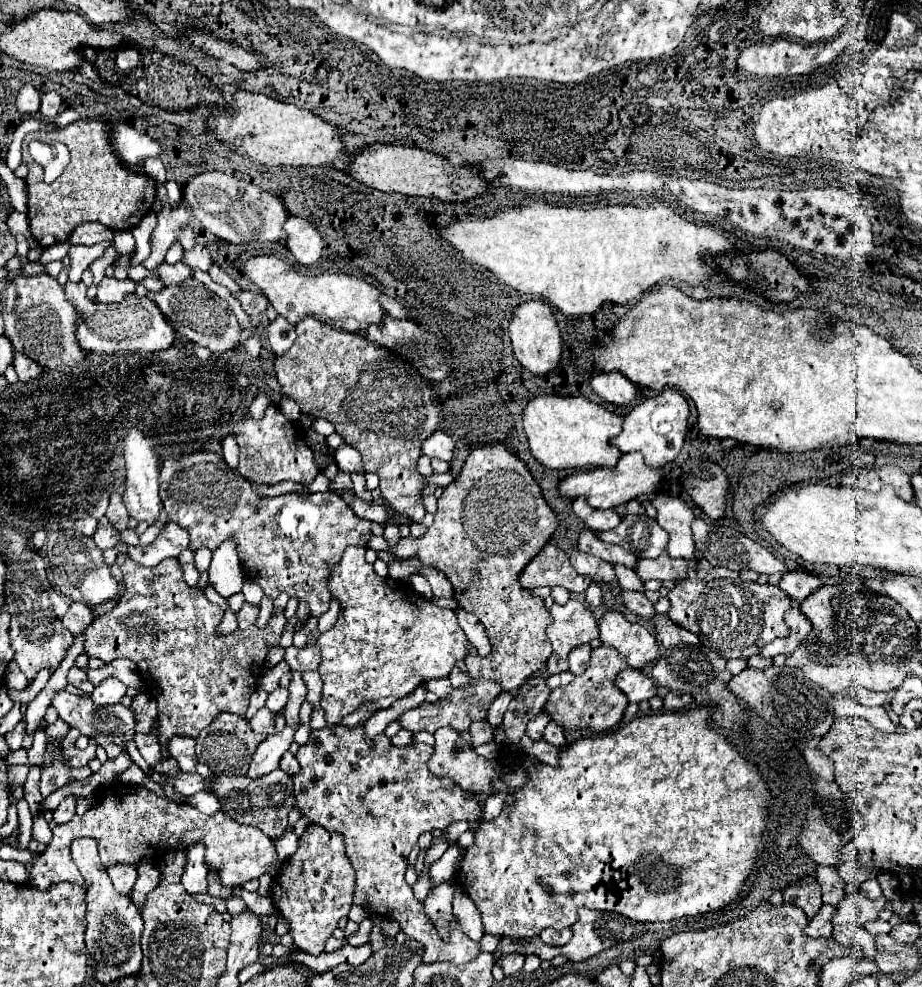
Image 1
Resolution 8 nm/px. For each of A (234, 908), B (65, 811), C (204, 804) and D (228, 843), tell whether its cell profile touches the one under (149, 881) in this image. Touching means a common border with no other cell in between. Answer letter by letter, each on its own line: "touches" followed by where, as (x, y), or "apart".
A: apart
B: apart
C: apart
D: touches (148, 861)

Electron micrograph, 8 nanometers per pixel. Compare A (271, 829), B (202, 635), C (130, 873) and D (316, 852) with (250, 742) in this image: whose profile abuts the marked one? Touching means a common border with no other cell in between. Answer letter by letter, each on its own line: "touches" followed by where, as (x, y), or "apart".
A: touches (230, 775)
B: touches (216, 716)
C: apart
D: apart

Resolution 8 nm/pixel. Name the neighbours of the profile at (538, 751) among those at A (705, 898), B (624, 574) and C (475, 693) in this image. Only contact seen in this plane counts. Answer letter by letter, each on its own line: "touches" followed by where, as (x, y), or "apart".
A: touches (550, 764)
B: apart
C: apart

